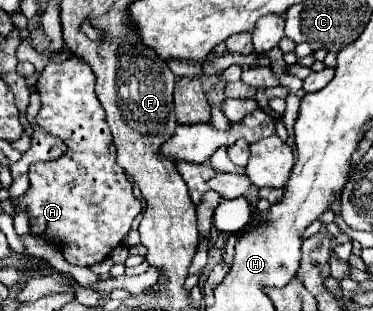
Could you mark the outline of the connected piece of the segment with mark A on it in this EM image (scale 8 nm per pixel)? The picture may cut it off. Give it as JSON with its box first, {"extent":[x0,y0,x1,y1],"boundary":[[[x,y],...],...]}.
{"extent":[19,56,141,266],"boundary":[[[73,56],[73,58],[67,58],[67,60],[63,60],[63,62],[49,62],[49,64],[43,68],[43,72],[41,72],[41,76],[39,76],[39,80],[37,80],[37,92],[39,92],[39,96],[41,96],[41,110],[39,110],[39,114],[35,116],[37,124],[39,124],[45,132],[49,132],[49,134],[57,136],[59,140],[63,140],[65,146],[67,146],[67,150],[65,150],[65,154],[63,154],[61,158],[57,158],[57,160],[51,160],[51,162],[35,162],[35,164],[29,166],[29,182],[31,182],[31,184],[29,184],[27,194],[19,198],[19,208],[23,208],[23,210],[29,212],[29,216],[31,216],[31,220],[29,220],[31,232],[33,232],[33,234],[39,234],[39,236],[43,236],[47,242],[59,246],[61,252],[63,252],[63,256],[65,256],[65,260],[67,260],[69,264],[75,264],[75,266],[91,266],[91,264],[95,264],[95,262],[105,260],[105,258],[109,256],[109,252],[111,252],[115,246],[119,246],[119,244],[123,242],[123,238],[127,236],[127,232],[129,232],[129,228],[131,228],[133,218],[141,212],[141,202],[133,196],[133,184],[131,184],[131,180],[127,178],[127,174],[123,172],[123,168],[119,168],[119,164],[117,164],[117,160],[115,160],[115,146],[113,146],[113,138],[111,138],[111,132],[109,132],[107,122],[105,122],[105,110],[103,110],[103,106],[101,106],[101,102],[97,100],[97,94],[95,94],[95,74],[93,74],[91,68],[87,66],[87,62],[83,62],[83,60],[75,58],[75,56]]]}

